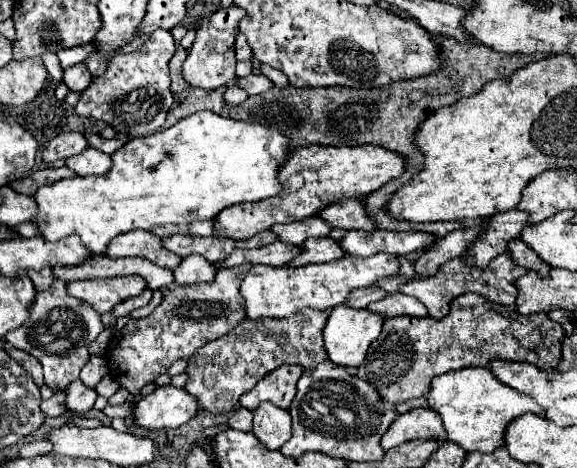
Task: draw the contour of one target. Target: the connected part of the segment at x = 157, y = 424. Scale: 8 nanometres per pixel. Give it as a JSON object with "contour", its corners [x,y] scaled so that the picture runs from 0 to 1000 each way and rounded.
{"contour":[[[300,821],[289,825],[276,825],[269,829],[265,842],[244,850],[234,868],[234,902],[241,910],[251,915],[269,915],[269,919],[282,919],[282,915],[310,915],[314,906],[328,902],[345,876],[345,859],[338,859],[338,850],[331,850],[331,842],[324,842],[321,829],[303,829]]]}

